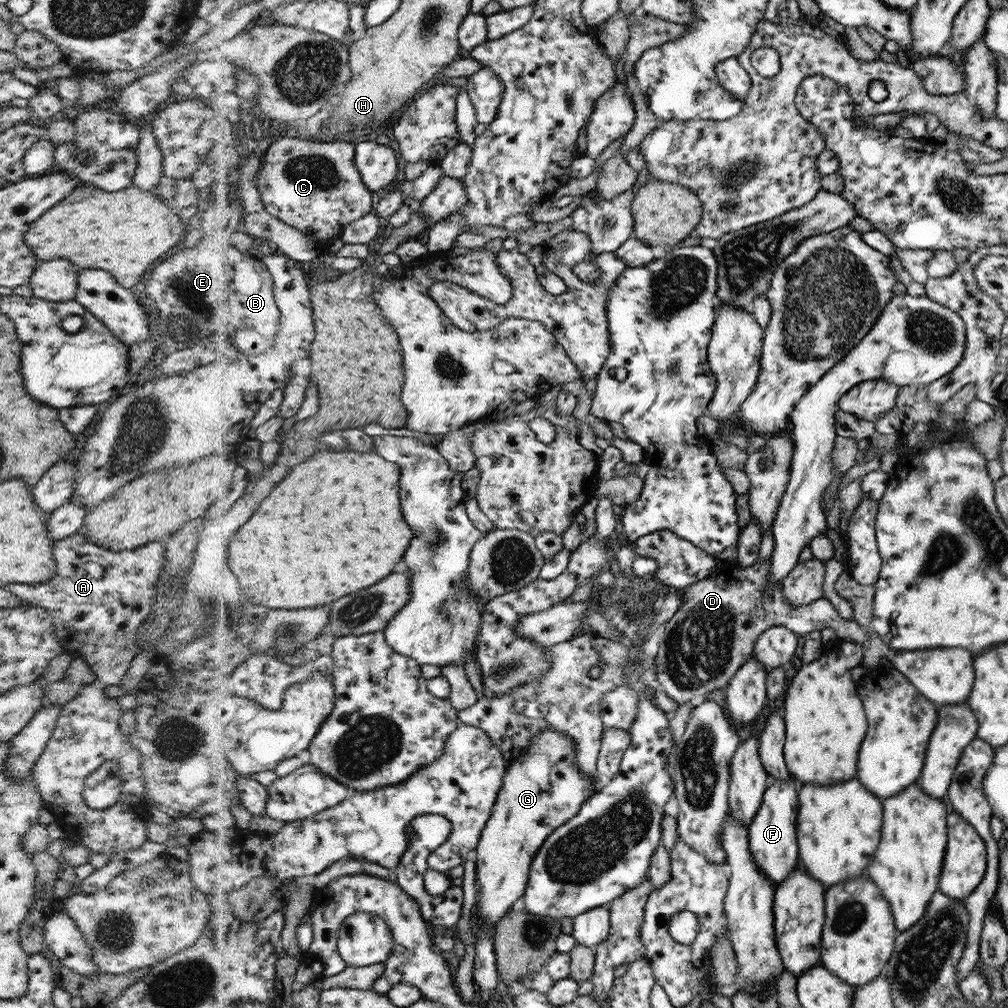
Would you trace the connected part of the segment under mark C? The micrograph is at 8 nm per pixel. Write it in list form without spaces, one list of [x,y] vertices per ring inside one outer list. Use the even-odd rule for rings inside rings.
[[[285,136],[278,138],[274,144],[267,150],[265,157],[263,158],[262,169],[260,171],[260,177],[258,179],[258,185],[263,194],[263,199],[267,208],[267,211],[274,214],[279,220],[282,220],[285,224],[299,228],[303,233],[306,233],[313,241],[316,246],[319,246],[322,254],[329,253],[329,247],[333,241],[338,238],[342,238],[344,229],[346,226],[356,223],[360,219],[371,214],[376,206],[374,199],[378,196],[363,179],[363,174],[360,172],[359,163],[357,160],[357,145],[354,145],[346,141],[336,140],[310,140],[300,139],[298,137]]]

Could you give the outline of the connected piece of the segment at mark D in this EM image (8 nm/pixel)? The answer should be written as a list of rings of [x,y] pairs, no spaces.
[[[757,560],[750,567],[737,567],[731,564],[717,565],[706,578],[691,584],[683,589],[677,589],[681,594],[683,603],[674,613],[674,616],[665,622],[664,632],[658,641],[658,652],[655,656],[655,671],[660,688],[676,701],[679,706],[684,703],[699,701],[710,695],[713,690],[724,690],[735,676],[735,672],[743,666],[752,656],[755,643],[760,635],[769,628],[779,627],[792,629],[801,635],[806,635],[814,630],[831,632],[842,640],[852,643],[867,645],[865,630],[854,620],[844,620],[839,615],[835,605],[824,597],[801,607],[789,603],[783,595],[783,583],[778,583],[772,590],[771,596],[765,591],[771,580],[772,562]]]

